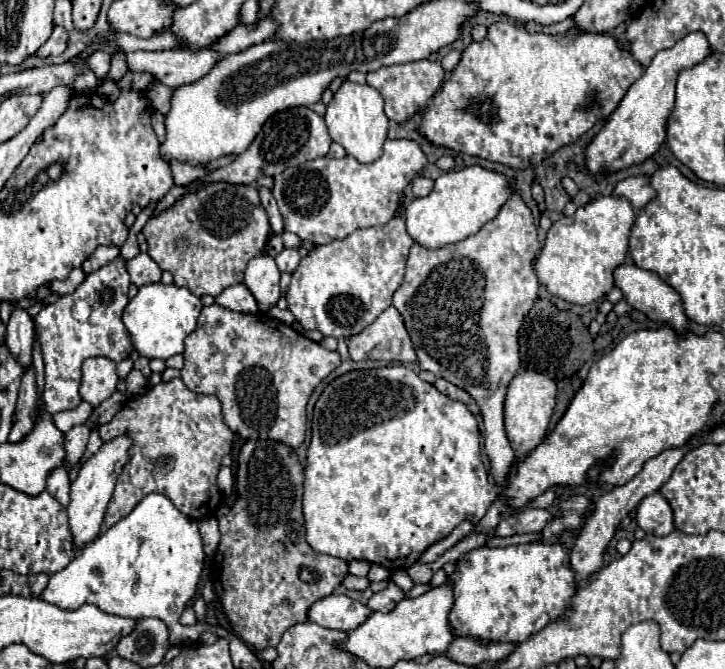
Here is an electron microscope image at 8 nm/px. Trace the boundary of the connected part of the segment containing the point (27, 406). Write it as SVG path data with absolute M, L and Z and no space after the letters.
M30 364L24 370L20 392L18 392L18 404L16 404L16 422L12 426L12 432L8 436L10 442L22 440L28 432L34 428L36 420L36 406L38 406L38 390L36 390L36 372L34 366Z

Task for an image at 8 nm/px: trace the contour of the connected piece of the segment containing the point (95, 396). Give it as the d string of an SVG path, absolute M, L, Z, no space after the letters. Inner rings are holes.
M86 358L82 364L80 398L92 408L98 408L116 392L116 364L108 358Z

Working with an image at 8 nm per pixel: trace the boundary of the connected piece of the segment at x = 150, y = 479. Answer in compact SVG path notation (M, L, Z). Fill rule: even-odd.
M180 378L160 382L152 386L146 396L130 398L108 424L98 426L98 432L103 443L122 434L130 434L134 440L130 460L116 480L102 532L130 514L134 506L152 492L168 496L174 506L192 520L212 516L212 512L218 510L220 490L216 476L222 456L232 446L234 434L222 420L222 406L216 396L196 394L188 390Z

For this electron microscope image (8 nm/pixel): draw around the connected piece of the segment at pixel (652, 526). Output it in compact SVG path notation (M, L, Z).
M662 494L646 496L636 508L636 522L644 532L654 536L668 536L674 530L672 508Z

